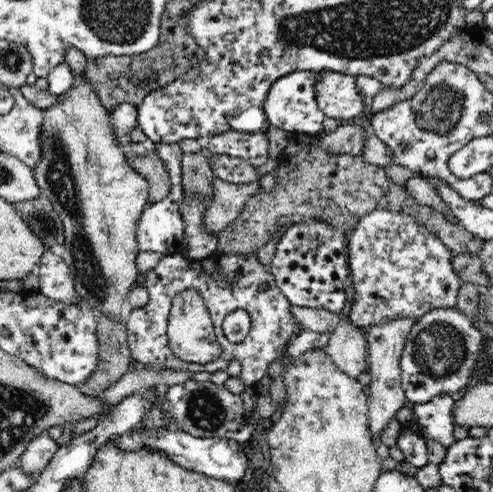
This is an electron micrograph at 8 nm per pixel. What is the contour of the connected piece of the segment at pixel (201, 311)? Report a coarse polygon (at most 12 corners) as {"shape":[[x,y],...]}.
{"shape":[[196,288],[172,300],[170,350],[203,365],[221,355],[210,313]]}

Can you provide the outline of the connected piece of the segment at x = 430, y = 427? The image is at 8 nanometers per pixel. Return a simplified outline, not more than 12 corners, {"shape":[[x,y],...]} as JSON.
{"shape":[[438,394],[411,405],[426,439],[447,447],[457,441],[455,401]]}

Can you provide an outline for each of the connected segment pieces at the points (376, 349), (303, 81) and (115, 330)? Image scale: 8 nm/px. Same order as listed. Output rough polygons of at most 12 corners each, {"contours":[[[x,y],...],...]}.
{"contours":[[[416,320],[372,326],[368,424],[374,444],[409,405],[400,359]],[[316,71],[271,84],[267,122],[289,134],[320,134]],[[98,315],[99,357],[78,387],[101,393],[134,367],[127,326]]]}

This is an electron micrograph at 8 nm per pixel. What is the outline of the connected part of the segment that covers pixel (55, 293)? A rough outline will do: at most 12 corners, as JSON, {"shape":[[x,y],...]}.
{"shape":[[44,251],[40,292],[67,306],[80,302],[62,255]]}

